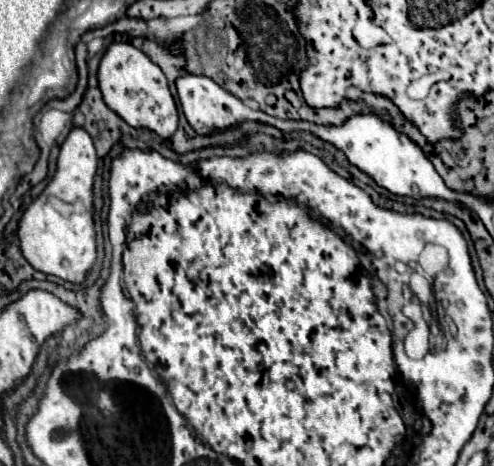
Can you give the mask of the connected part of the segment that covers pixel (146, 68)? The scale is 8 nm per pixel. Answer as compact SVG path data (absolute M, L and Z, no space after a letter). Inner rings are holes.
M112 43L100 61L98 81L104 103L116 115L120 115L130 127L150 129L162 139L170 139L174 135L178 109L168 89L168 81L162 69L158 69L158 65L154 65L142 51L134 49L128 43ZM142 113L144 113L144 121L142 121Z

